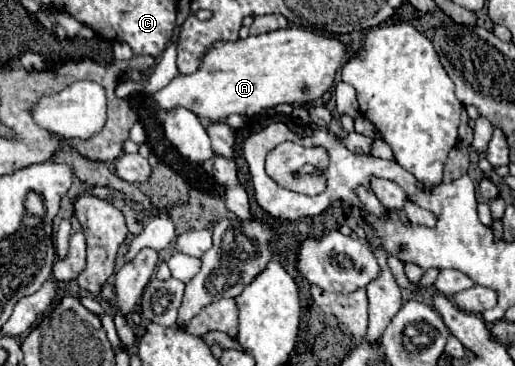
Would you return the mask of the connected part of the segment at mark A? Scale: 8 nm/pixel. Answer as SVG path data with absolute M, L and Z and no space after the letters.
M287 27L261 35L249 35L247 39L237 39L237 41L215 41L203 55L199 69L191 75L177 75L167 87L155 93L155 101L163 111L171 111L175 107L187 107L199 119L211 123L225 121L233 113L251 117L279 103L311 105L315 99L319 99L325 91L333 87L335 75L341 69L341 65L347 61L347 57L349 57L349 49L343 43L303 27Z

